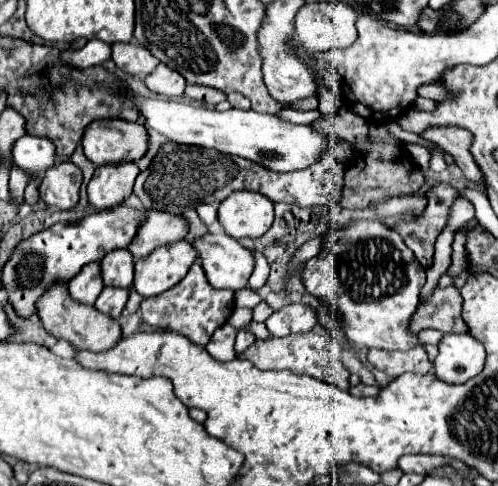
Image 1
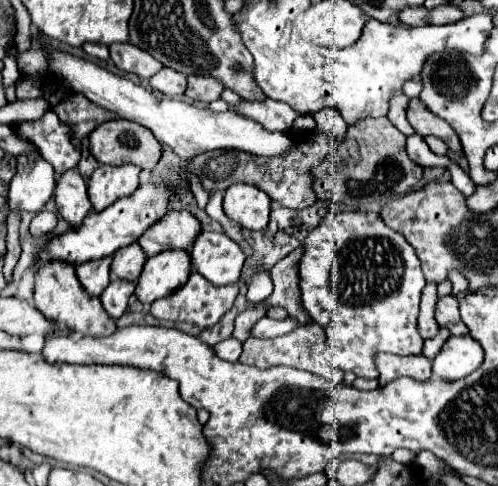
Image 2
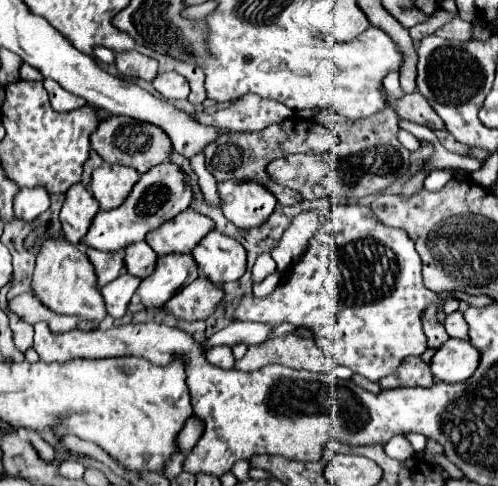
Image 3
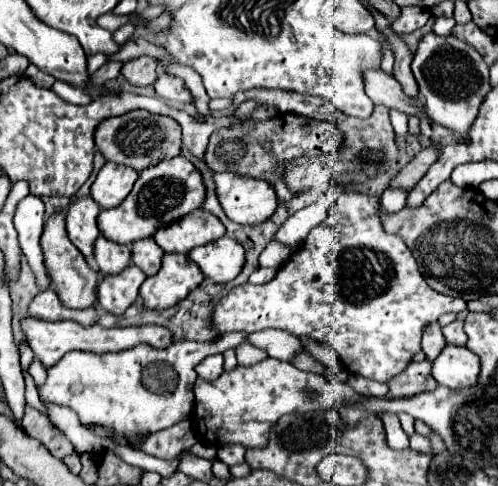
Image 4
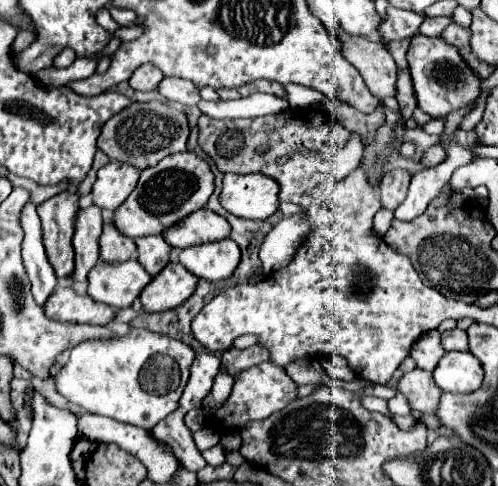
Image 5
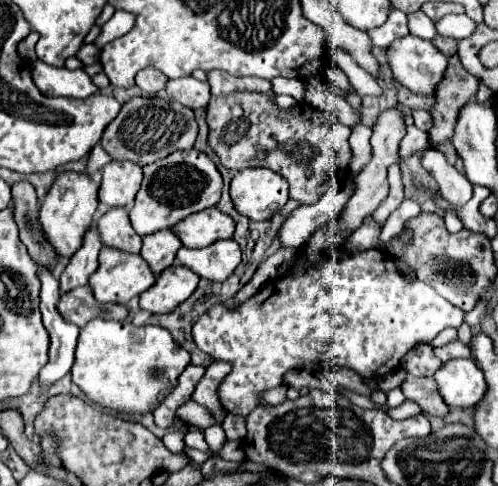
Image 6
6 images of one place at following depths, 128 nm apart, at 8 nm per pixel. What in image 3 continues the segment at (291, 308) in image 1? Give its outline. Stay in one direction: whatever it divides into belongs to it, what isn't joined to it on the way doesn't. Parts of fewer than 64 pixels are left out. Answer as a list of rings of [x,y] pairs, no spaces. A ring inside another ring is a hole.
[[[234,320],[232,324],[228,324],[224,330],[216,332],[210,340],[204,342],[204,348],[210,346],[218,346],[218,344],[228,344],[228,346],[236,346],[236,344],[260,344],[264,342],[270,334],[272,334],[274,326],[270,324],[252,324],[252,322],[242,322],[242,320]]]

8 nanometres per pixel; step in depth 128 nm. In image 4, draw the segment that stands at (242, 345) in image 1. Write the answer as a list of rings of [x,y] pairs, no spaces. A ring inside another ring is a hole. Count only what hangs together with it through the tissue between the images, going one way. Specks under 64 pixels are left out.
[[[222,354],[208,356],[206,360],[202,360],[202,362],[196,366],[196,374],[198,374],[200,378],[204,378],[204,380],[214,380],[214,378],[218,378],[218,376],[224,372],[222,364],[224,364],[224,356],[222,356]]]

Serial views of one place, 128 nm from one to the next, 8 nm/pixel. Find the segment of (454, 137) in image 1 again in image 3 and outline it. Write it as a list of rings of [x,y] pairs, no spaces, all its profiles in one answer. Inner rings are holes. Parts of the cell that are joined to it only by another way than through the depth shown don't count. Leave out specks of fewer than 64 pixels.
[[[420,92],[406,94],[402,100],[398,100],[396,102],[396,112],[404,120],[428,126],[430,130],[446,130],[440,116],[436,116],[432,106],[424,100],[424,96]]]

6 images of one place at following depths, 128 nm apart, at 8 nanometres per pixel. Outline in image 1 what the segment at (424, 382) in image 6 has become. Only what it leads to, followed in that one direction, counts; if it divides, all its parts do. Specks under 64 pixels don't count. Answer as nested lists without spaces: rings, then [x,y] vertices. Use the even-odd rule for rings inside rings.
[[[418,344],[416,348],[410,348],[408,352],[400,352],[400,350],[376,350],[372,348],[368,352],[368,360],[374,364],[374,368],[392,374],[392,376],[400,376],[404,372],[430,372],[432,364],[428,362],[426,350],[422,344]]]

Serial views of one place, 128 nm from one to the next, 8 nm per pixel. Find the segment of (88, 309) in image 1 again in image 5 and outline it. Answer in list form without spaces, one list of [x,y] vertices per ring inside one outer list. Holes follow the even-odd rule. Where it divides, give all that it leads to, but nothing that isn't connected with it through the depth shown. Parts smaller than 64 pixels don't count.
[[[64,192],[38,206],[44,230],[44,248],[58,278],[70,278],[74,268],[74,218],[78,212],[78,194]]]

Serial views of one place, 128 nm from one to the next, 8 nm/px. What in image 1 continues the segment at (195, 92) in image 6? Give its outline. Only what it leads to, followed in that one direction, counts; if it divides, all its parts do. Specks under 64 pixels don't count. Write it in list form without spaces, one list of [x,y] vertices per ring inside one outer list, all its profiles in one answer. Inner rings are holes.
[[[158,64],[156,70],[144,78],[144,84],[152,92],[156,92],[160,96],[166,96],[166,98],[182,96],[184,88],[186,88],[186,80],[176,70],[168,68],[166,64]]]

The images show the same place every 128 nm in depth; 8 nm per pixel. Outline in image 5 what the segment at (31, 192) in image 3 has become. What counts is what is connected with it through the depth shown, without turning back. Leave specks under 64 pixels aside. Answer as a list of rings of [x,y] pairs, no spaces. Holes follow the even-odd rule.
[[[28,202],[22,208],[20,226],[24,230],[24,242],[22,242],[22,258],[24,268],[28,272],[32,294],[36,302],[42,306],[46,298],[52,294],[54,286],[58,284],[58,278],[54,274],[54,268],[50,266],[44,244],[42,244],[42,228],[40,228],[40,216],[36,212],[36,204]]]

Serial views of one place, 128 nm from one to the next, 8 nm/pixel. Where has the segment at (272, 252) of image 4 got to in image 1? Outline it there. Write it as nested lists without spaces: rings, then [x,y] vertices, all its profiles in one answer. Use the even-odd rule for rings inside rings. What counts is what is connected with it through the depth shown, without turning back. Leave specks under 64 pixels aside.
[[[244,288],[234,294],[234,304],[238,308],[254,308],[258,302],[260,302],[260,296],[252,288]]]

